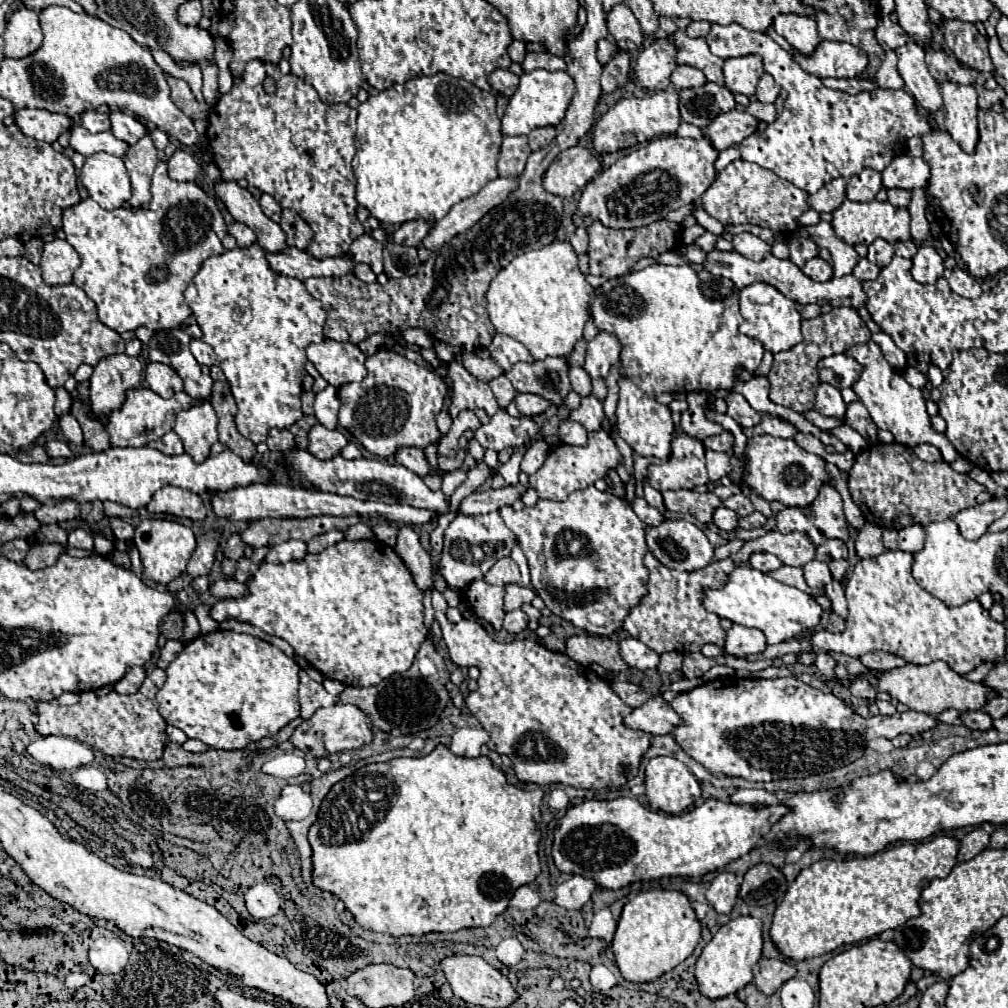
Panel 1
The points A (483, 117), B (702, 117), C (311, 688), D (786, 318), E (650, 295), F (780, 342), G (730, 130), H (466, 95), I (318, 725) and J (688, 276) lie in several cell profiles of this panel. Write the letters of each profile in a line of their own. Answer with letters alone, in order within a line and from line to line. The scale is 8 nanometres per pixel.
A H
B
C
D F
E J
G
I

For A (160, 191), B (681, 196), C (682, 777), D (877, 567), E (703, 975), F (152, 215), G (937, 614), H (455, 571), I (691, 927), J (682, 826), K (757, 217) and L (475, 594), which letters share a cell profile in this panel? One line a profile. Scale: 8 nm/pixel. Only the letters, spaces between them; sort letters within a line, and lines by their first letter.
A F
B
C
D G
E
H
I
J
K
L

